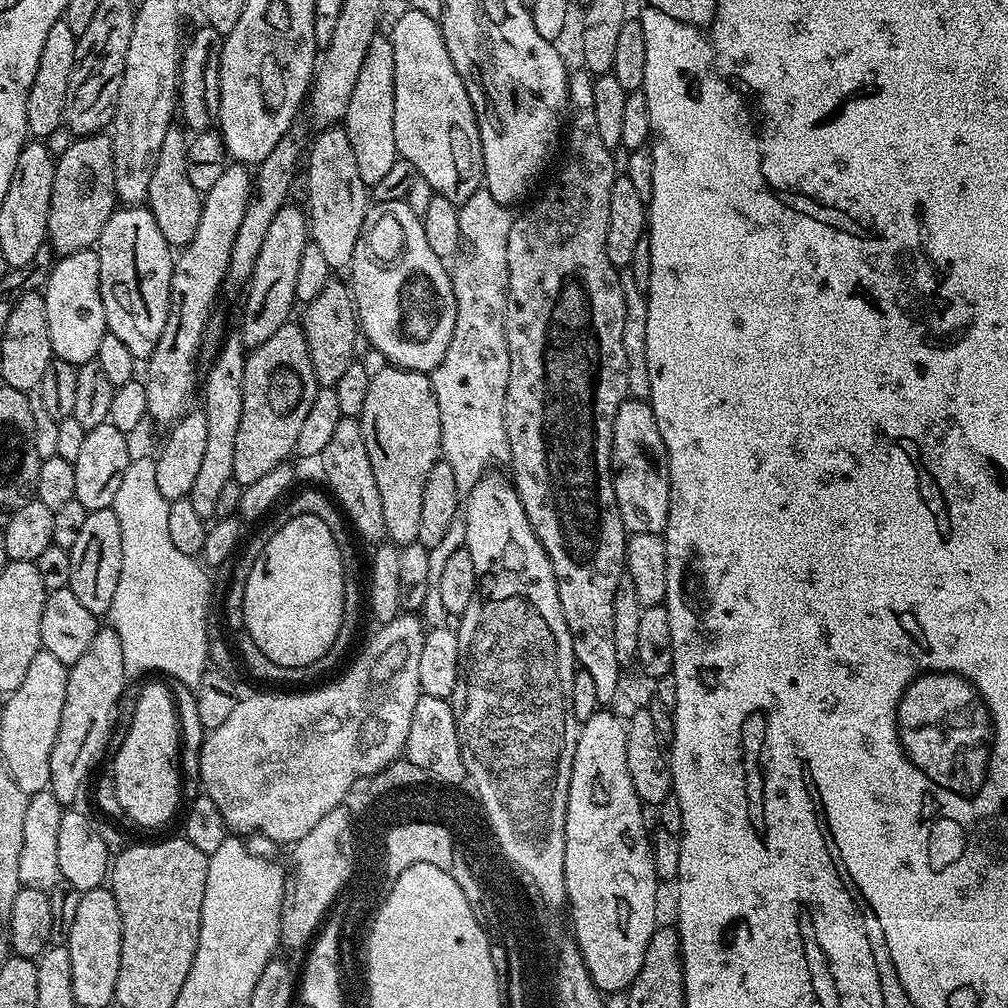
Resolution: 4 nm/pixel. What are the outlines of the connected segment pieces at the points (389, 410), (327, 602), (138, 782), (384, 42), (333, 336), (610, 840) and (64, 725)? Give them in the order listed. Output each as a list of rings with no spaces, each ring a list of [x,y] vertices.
[[[383,367],[370,375],[366,406],[362,406],[358,419],[362,438],[366,438],[374,482],[378,482],[378,498],[382,498],[384,535],[393,545],[403,546],[416,543],[418,538],[422,486],[426,486],[431,468],[441,459],[442,426],[431,375],[412,368]]]
[[[313,514],[290,519],[262,547],[246,578],[243,623],[246,635],[254,638],[258,650],[278,666],[304,668],[310,662],[318,662],[332,649],[342,626],[343,584],[342,556],[330,526]]]
[[[148,684],[140,692],[140,697],[136,700],[136,705],[132,708],[132,721],[128,724],[128,729],[124,732],[124,737],[120,740],[120,745],[116,748],[116,757],[112,760],[110,775],[114,778],[114,790],[118,790],[118,802],[120,811],[126,817],[129,816],[136,824],[141,824],[144,828],[160,828],[176,812],[176,807],[180,804],[180,720],[176,717],[176,704],[172,701],[172,692],[164,684]]]
[[[377,34],[370,42],[366,62],[362,62],[362,74],[354,86],[354,95],[346,110],[342,127],[354,149],[354,162],[358,162],[358,174],[369,186],[377,184],[393,168],[398,159],[394,142],[394,46],[387,35]]]
[[[339,278],[328,280],[326,286],[322,286],[322,294],[318,294],[318,298],[314,298],[309,304],[303,305],[302,311],[304,311],[302,331],[316,371],[316,383],[321,388],[335,388],[346,366],[354,363],[355,356],[352,355],[356,352],[358,321],[352,289],[345,281],[343,284]]]
[[[598,710],[589,720],[579,725],[576,733],[576,749],[574,750],[574,762],[570,774],[570,794],[566,802],[566,866],[564,877],[566,878],[566,904],[572,907],[572,928],[576,931],[574,943],[580,949],[586,970],[590,970],[590,978],[595,982],[601,993],[622,992],[631,988],[638,970],[642,970],[642,962],[646,958],[646,946],[658,927],[656,920],[656,886],[658,879],[655,874],[655,862],[653,860],[653,845],[650,843],[649,829],[644,829],[644,812],[638,794],[634,790],[634,782],[630,782],[630,774],[626,766],[626,734],[628,733],[625,721],[619,720],[612,710]]]
[[[110,626],[97,627],[90,647],[82,658],[68,670],[66,702],[62,702],[62,722],[58,726],[58,738],[50,750],[50,790],[62,806],[72,806],[80,787],[93,775],[92,767],[100,760],[108,739],[112,736],[112,719],[116,716],[116,703],[124,692],[124,663],[122,642]]]

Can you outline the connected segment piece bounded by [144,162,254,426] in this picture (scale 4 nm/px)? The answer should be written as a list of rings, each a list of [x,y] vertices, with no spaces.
[[[229,163],[223,174],[210,186],[208,192],[203,193],[198,218],[198,230],[194,230],[194,238],[186,247],[179,249],[172,265],[170,278],[170,306],[166,326],[162,330],[162,338],[158,338],[158,346],[148,355],[146,367],[148,376],[144,380],[146,386],[146,406],[148,416],[156,419],[163,426],[171,426],[177,420],[193,411],[198,400],[198,372],[196,376],[196,355],[200,352],[200,343],[204,340],[204,331],[208,328],[208,319],[212,316],[212,307],[216,304],[216,295],[220,287],[226,284],[228,267],[230,266],[230,250],[234,250],[234,238],[238,238],[238,230],[242,226],[242,218],[246,218],[246,206],[252,197],[254,176],[243,164]]]

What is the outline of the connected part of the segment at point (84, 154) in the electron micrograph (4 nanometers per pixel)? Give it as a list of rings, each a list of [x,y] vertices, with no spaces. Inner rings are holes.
[[[97,134],[73,139],[69,149],[56,157],[47,239],[53,253],[69,256],[84,248],[92,248],[99,241],[102,226],[106,226],[117,207],[111,135]]]

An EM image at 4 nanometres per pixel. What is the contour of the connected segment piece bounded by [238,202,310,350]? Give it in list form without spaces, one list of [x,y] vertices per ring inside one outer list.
[[[289,202],[278,214],[274,214],[274,222],[270,222],[270,230],[262,241],[262,250],[258,250],[258,262],[254,262],[252,276],[246,282],[248,297],[244,300],[244,317],[240,320],[238,335],[245,349],[251,350],[262,346],[272,335],[278,334],[282,325],[289,323],[292,304],[297,303],[296,287],[298,286],[298,265],[302,258],[302,250],[310,242],[310,221],[303,207]]]

